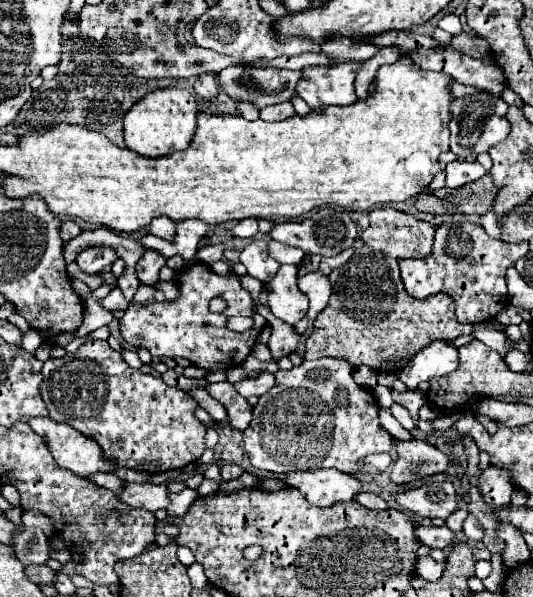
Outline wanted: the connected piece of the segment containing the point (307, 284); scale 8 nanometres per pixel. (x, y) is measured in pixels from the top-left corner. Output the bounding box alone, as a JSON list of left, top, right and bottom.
[293,271,331,335]

